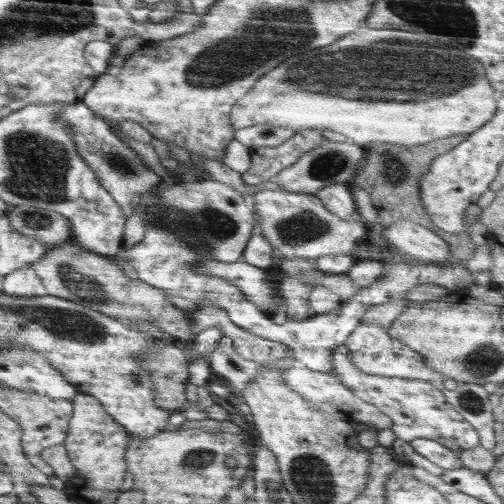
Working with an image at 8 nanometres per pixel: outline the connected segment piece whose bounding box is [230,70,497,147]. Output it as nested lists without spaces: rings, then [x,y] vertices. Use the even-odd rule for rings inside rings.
[[[270,70],[256,80],[254,87],[242,96],[232,107],[230,122],[235,129],[254,126],[254,124],[274,124],[274,126],[292,128],[295,131],[320,128],[334,130],[347,136],[352,143],[368,147],[374,142],[392,142],[392,144],[426,144],[430,140],[456,136],[464,132],[474,132],[482,124],[490,121],[497,111],[497,102],[492,98],[496,94],[486,76],[474,84],[442,96],[430,98],[426,102],[412,100],[347,100],[342,96],[330,94],[312,94],[302,90],[300,84],[282,82],[276,84],[276,70]],[[452,106],[472,106],[472,108],[452,108]]]

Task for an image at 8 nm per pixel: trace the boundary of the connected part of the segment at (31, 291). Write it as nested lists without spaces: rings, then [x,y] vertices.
[[[31,265],[10,272],[2,279],[2,295],[6,297],[33,298],[47,296],[44,285],[40,282]]]

